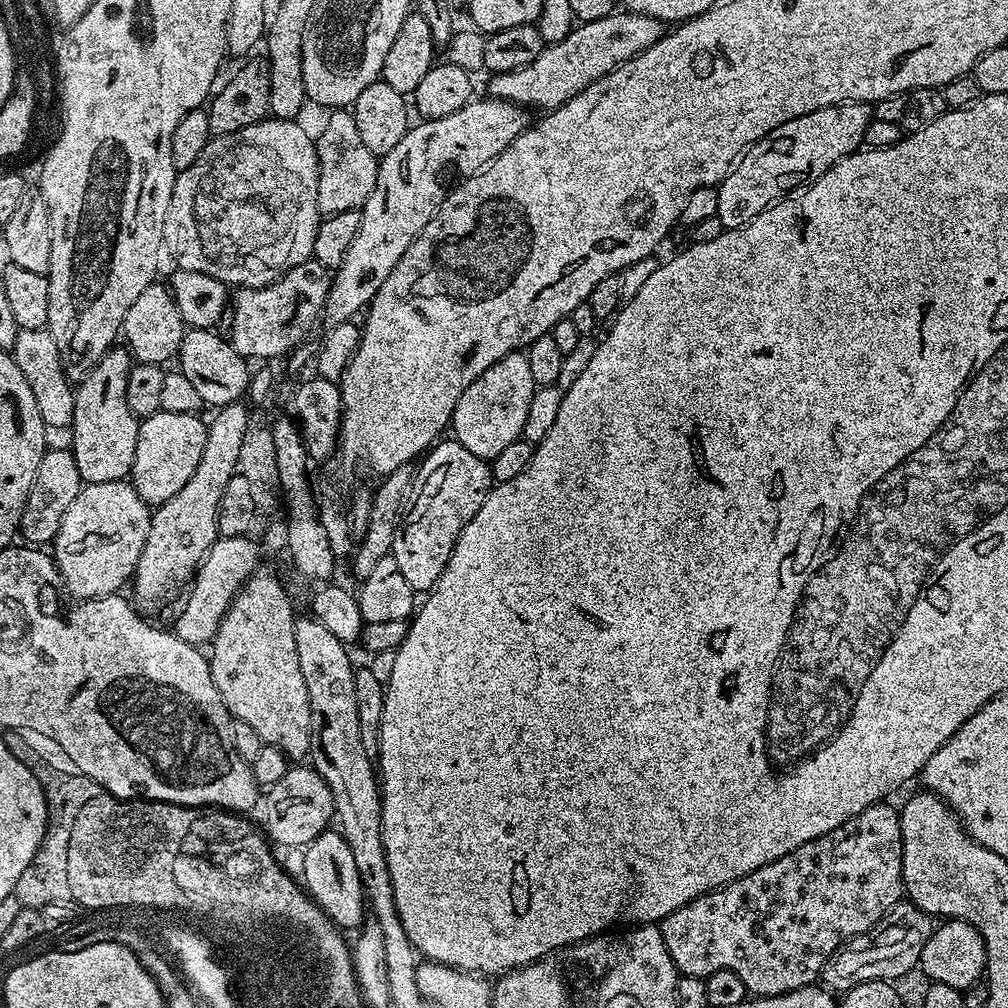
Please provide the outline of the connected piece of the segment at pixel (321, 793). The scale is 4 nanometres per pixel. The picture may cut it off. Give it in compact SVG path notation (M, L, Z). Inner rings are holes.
M292 766L278 782L267 789L268 792L268 836L284 848L303 849L318 834L322 834L333 823L336 815L335 798L330 786L316 771L315 767Z

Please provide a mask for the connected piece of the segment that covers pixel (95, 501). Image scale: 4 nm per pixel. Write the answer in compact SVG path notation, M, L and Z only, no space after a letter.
M128 480L84 484L78 498L70 502L54 541L54 559L63 587L85 600L119 593L120 587L135 577L151 521L150 505Z

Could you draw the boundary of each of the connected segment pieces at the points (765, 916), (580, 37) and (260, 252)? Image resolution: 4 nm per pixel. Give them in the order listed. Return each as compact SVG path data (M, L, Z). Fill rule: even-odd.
M888 802L871 804L866 810L862 810L862 814L854 814L854 818L842 822L842 826L838 826L834 830L830 830L826 834L822 834L818 838L798 846L798 850L790 850L790 854L786 854L782 858L778 858L774 862L770 862L766 866L746 874L742 881L742 887L744 887L744 905L741 906L740 912L700 912L700 907L703 904L710 903L712 899L724 900L727 898L729 889L723 887L716 888L711 893L707 892L690 902L686 902L684 909L679 908L674 910L674 914L670 914L667 918L660 921L658 927L662 938L666 942L666 950L670 950L670 958L674 962L677 973L680 976L706 978L718 970L730 970L734 974L738 974L738 978L742 978L742 982L753 997L777 996L778 994L786 994L787 992L804 988L808 984L816 984L826 961L835 952L840 951L849 940L852 940L855 936L860 936L864 932L869 932L895 904L901 903L904 896L902 826L900 825L899 811L895 807L892 809L890 805L891 803Z
M627 10L611 12L606 18L585 20L577 23L572 32L562 38L562 42L545 46L542 54L538 54L530 66L522 66L522 70L495 73L488 84L487 95L498 100L509 100L525 110L557 108L574 98L574 94L586 90L590 82L598 82L598 78L610 74L610 70L650 50L654 42L663 38L665 31L665 21L650 14Z
M275 118L258 122L252 128L238 130L234 134L225 136L213 136L209 140L206 150L194 158L190 166L179 169L176 173L174 190L170 198L170 206L166 210L166 222L164 223L164 248L176 259L176 268L186 270L198 270L202 274L210 274L229 286L243 286L245 288L260 288L272 284L284 276L291 268L312 259L314 250L314 238L318 234L318 226L322 219L322 213L318 206L318 154L316 153L316 141L313 133L306 129L296 120L277 120Z

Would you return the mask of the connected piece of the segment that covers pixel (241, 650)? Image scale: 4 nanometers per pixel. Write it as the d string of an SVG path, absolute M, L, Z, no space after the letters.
M257 570L248 577L248 581L240 587L240 593L232 600L232 607L229 608L227 615L220 621L216 636L210 642L210 663L212 665L212 677L214 684L218 686L218 692L222 694L222 700L229 712L232 713L236 720L246 722L248 726L253 727L254 732L258 734L261 745L269 744L278 750L282 750L289 761L300 762L304 755L306 757L313 751L312 740L312 720L310 694L306 694L306 682L302 679L302 666L298 666L298 645L294 642L294 626L298 619L298 612L292 609L292 600L288 597L288 592L284 589L284 584L272 572Z

